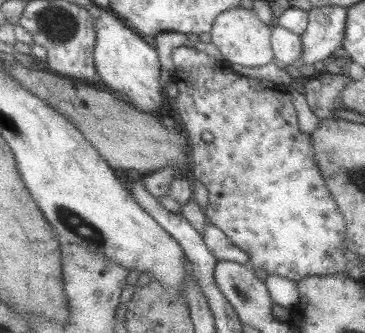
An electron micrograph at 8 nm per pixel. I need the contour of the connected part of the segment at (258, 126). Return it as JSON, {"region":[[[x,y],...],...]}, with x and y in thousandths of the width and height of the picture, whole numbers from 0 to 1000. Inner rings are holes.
{"region":[[[526,135],[477,144],[466,162],[479,204],[468,243],[485,258],[485,288],[468,297],[466,306],[468,315],[479,318],[479,339],[496,351],[501,387],[512,393],[512,411],[518,411],[521,462],[526,465],[523,520],[567,568],[570,613],[564,622],[551,622],[567,670],[603,688],[644,742],[652,742],[679,766],[679,799],[696,811],[721,808],[732,826],[762,826],[814,847],[847,826],[945,820],[945,796],[953,787],[940,763],[951,748],[942,727],[945,664],[940,664],[923,607],[912,598],[885,529],[877,523],[871,495],[863,489],[849,405],[825,396],[814,378],[808,327],[792,291],[786,291],[786,258],[759,255],[729,237],[693,237],[693,231],[647,225],[633,213],[633,192],[625,183],[573,168],[567,159],[529,144]],[[556,393],[573,393],[584,405],[578,426],[564,429],[551,420]]]}

